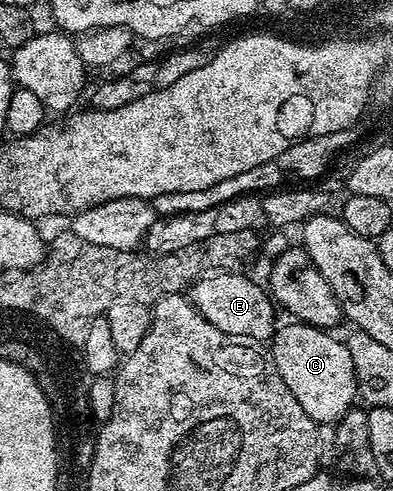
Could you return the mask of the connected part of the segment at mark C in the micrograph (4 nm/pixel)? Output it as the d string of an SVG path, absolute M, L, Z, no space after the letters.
M302 323L280 324L273 334L273 340L269 345L269 352L281 379L285 379L285 387L293 391L293 399L301 403L301 407L308 411L315 409L339 409L346 411L356 404L357 382L355 380L355 357L337 338L331 337L330 332L317 329L314 325Z

